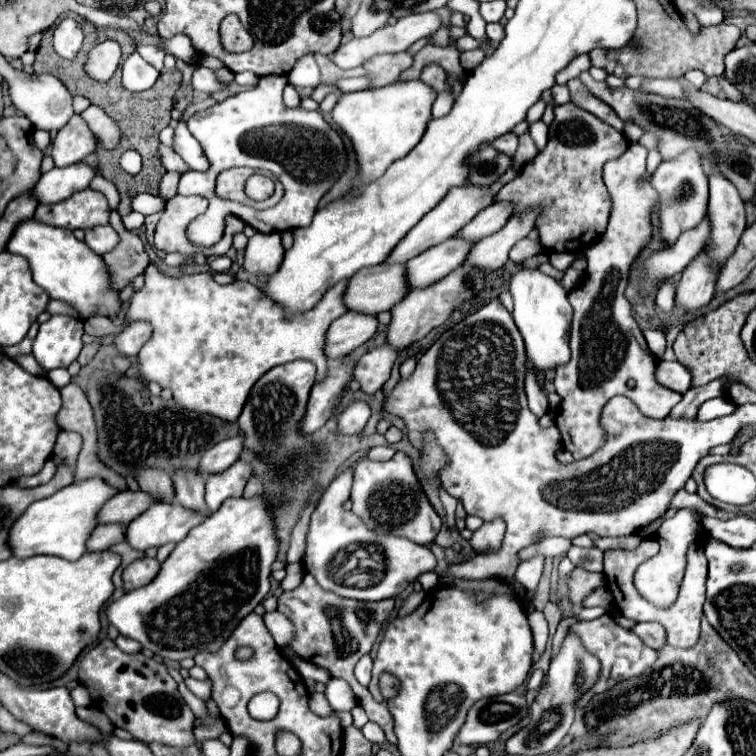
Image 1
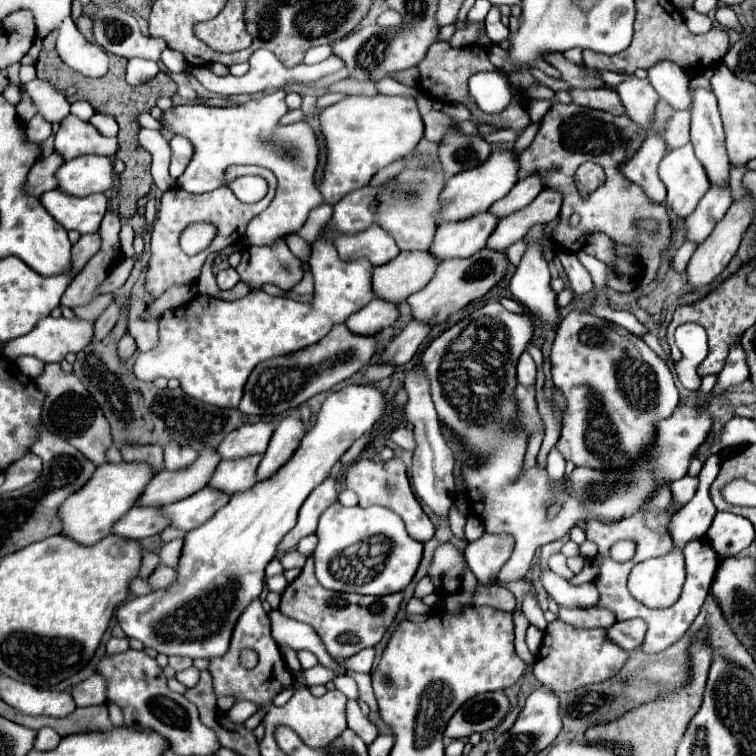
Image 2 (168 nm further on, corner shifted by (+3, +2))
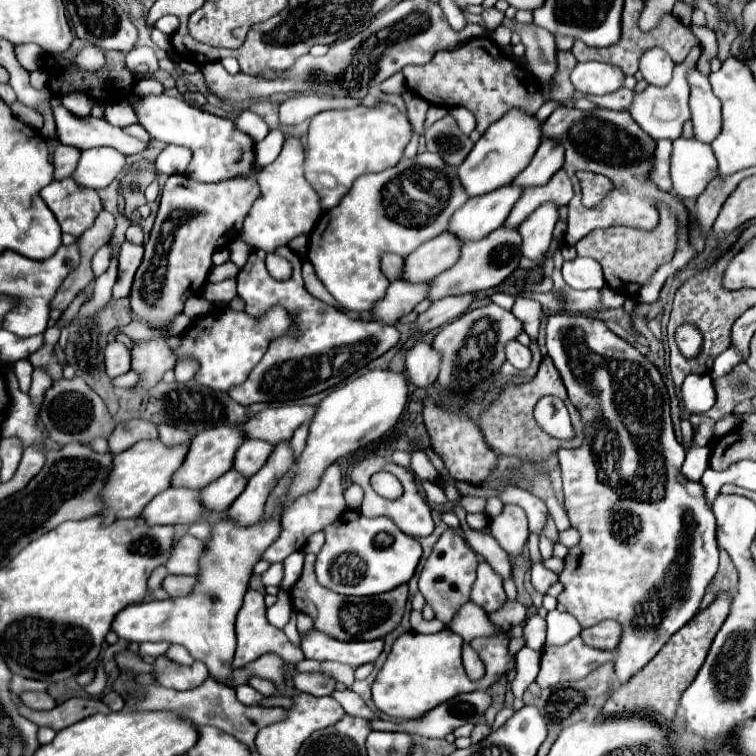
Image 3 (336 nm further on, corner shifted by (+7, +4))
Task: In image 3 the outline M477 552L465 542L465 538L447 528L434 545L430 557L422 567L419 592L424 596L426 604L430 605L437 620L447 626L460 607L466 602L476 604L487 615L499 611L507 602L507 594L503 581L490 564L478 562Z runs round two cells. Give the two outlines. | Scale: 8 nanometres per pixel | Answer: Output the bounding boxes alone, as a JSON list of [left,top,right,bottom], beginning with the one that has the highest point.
[[419,528,478,626],[471,561,507,615]]

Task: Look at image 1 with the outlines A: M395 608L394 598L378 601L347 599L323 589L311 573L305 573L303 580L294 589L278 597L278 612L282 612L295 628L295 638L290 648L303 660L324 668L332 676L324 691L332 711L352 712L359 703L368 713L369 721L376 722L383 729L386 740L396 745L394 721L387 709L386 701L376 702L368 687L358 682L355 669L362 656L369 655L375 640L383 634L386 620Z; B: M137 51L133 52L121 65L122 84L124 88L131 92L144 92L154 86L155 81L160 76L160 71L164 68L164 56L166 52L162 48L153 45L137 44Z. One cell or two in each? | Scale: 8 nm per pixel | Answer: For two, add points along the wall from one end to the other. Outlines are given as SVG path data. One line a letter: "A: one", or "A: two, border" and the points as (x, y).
A: two, border (332, 678), (344, 679), (358, 702)
B: two, border (137, 50), (147, 62), (160, 70)

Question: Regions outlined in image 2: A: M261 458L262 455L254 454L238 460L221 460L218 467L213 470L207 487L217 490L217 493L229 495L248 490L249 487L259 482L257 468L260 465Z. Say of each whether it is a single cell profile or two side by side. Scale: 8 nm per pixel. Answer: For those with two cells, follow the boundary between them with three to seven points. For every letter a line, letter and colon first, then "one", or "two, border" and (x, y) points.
A: one

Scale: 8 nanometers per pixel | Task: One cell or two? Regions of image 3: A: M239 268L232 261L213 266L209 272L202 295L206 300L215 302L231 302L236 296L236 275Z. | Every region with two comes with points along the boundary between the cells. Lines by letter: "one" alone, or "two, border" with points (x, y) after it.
A: two, border (234, 278), (229, 277), (217, 282), (207, 281)

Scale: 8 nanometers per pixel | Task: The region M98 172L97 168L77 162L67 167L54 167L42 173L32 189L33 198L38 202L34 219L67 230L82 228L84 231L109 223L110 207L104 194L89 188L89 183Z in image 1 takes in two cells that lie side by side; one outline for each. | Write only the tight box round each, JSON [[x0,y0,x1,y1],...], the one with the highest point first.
[[32,162,97,204],[34,187,110,231]]

